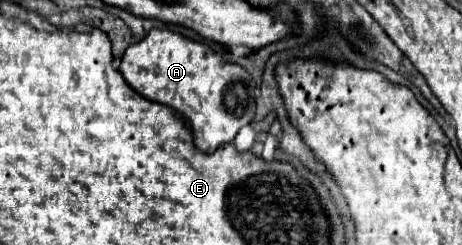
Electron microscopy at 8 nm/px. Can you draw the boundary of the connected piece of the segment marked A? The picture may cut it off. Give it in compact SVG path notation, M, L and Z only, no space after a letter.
M152 28L146 34L146 38L128 46L128 50L122 56L120 72L122 72L124 80L146 100L170 106L170 108L178 110L180 114L188 116L188 120L192 122L192 128L194 128L194 140L206 152L216 150L224 142L232 142L234 136L238 134L238 130L246 124L250 124L254 118L256 102L254 102L254 94L252 94L252 90L254 90L252 84L256 84L256 82L252 80L252 76L242 66L224 62L224 58L220 54L212 52L208 46L188 40L182 34L176 34L168 28Z

